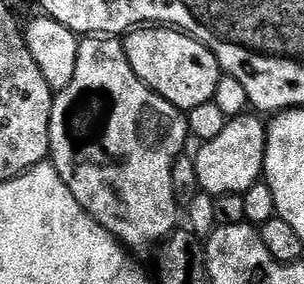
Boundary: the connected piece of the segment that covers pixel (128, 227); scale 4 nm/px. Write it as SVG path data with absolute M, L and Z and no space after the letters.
M86 36L79 41L78 55L76 56L76 76L72 76L72 84L68 84L68 88L57 91L54 95L54 103L52 104L52 124L50 125L50 157L49 161L53 162L56 172L60 172L60 180L64 180L64 184L68 184L68 192L72 192L72 196L76 196L76 200L80 204L80 208L84 208L84 212L88 212L95 218L100 225L110 234L113 234L127 251L135 252L134 250L150 250L166 241L171 234L174 233L180 222L180 208L176 204L176 196L172 192L172 164L179 158L180 155L187 149L188 131L186 129L186 114L183 111L176 109L172 104L168 104L168 100L164 100L154 90L149 90L146 85L136 76L136 72L132 72L132 64L128 64L128 56L126 55L126 47L117 37L114 36Z

